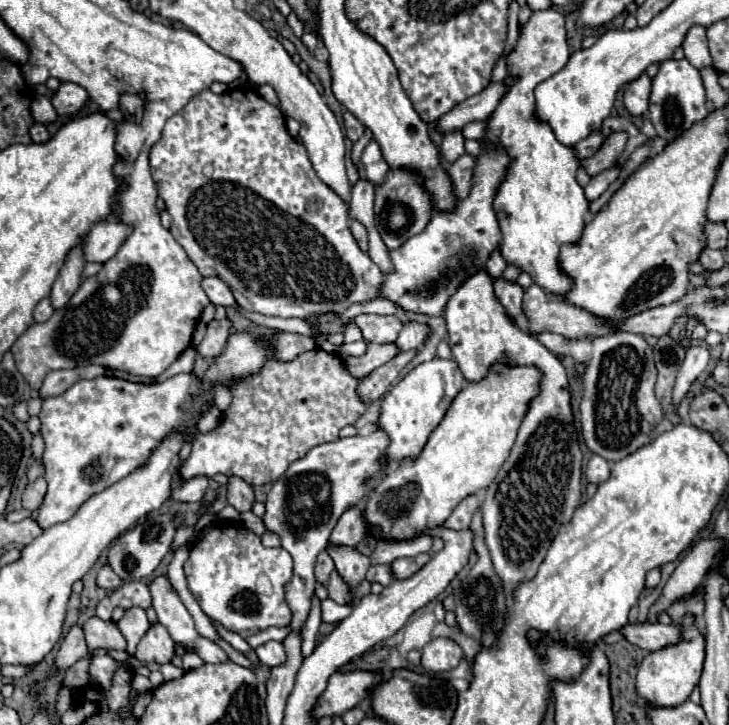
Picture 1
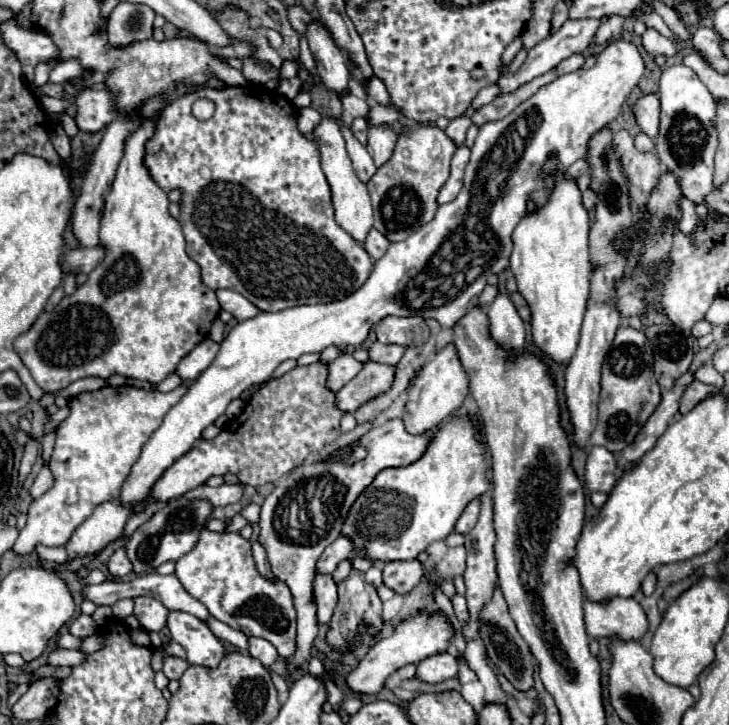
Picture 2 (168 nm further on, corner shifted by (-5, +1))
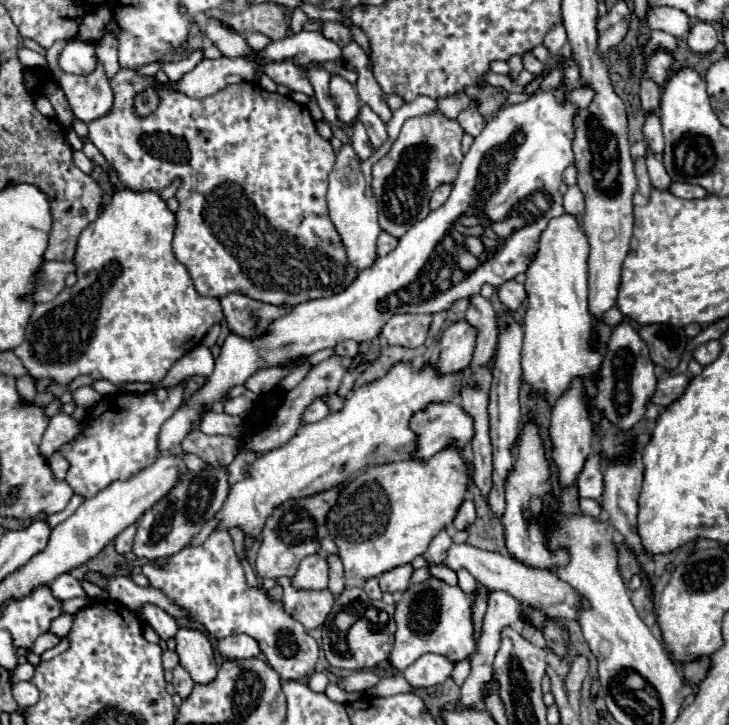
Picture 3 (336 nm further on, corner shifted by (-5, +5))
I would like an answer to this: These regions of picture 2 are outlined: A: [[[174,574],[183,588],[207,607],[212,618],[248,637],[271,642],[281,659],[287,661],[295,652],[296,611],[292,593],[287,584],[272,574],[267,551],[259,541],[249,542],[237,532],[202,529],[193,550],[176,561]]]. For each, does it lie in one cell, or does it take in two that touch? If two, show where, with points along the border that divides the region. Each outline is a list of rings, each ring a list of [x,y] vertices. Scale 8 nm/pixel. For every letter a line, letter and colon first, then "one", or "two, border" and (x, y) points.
A: two, border (252, 543), (251, 552), (256, 569), (264, 577), (274, 578)

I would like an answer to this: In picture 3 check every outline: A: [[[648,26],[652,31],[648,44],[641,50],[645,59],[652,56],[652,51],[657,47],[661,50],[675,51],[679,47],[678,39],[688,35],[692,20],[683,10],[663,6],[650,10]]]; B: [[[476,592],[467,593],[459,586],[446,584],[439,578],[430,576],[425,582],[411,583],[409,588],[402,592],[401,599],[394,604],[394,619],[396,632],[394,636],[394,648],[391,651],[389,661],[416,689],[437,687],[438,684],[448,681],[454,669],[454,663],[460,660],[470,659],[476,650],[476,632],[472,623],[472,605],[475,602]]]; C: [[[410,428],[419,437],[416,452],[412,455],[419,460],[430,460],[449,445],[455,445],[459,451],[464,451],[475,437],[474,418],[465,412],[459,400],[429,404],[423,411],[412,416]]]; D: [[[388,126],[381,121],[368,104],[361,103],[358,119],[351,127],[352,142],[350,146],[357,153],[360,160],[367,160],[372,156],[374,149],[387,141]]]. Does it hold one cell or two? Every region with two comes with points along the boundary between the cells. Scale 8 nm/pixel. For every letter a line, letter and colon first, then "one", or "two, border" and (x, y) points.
A: two, border (652, 31), (654, 29), (668, 31), (677, 39)
B: two, border (453, 663), (444, 655), (428, 652), (420, 655), (402, 673)
C: one
D: two, border (358, 119), (365, 128), (368, 140), (374, 148)

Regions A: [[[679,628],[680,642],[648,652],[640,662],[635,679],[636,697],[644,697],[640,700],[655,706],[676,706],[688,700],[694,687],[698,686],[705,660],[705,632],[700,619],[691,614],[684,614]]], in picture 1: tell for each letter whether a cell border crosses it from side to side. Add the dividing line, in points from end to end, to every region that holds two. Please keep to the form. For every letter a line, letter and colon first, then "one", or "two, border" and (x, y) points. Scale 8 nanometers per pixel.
A: one

